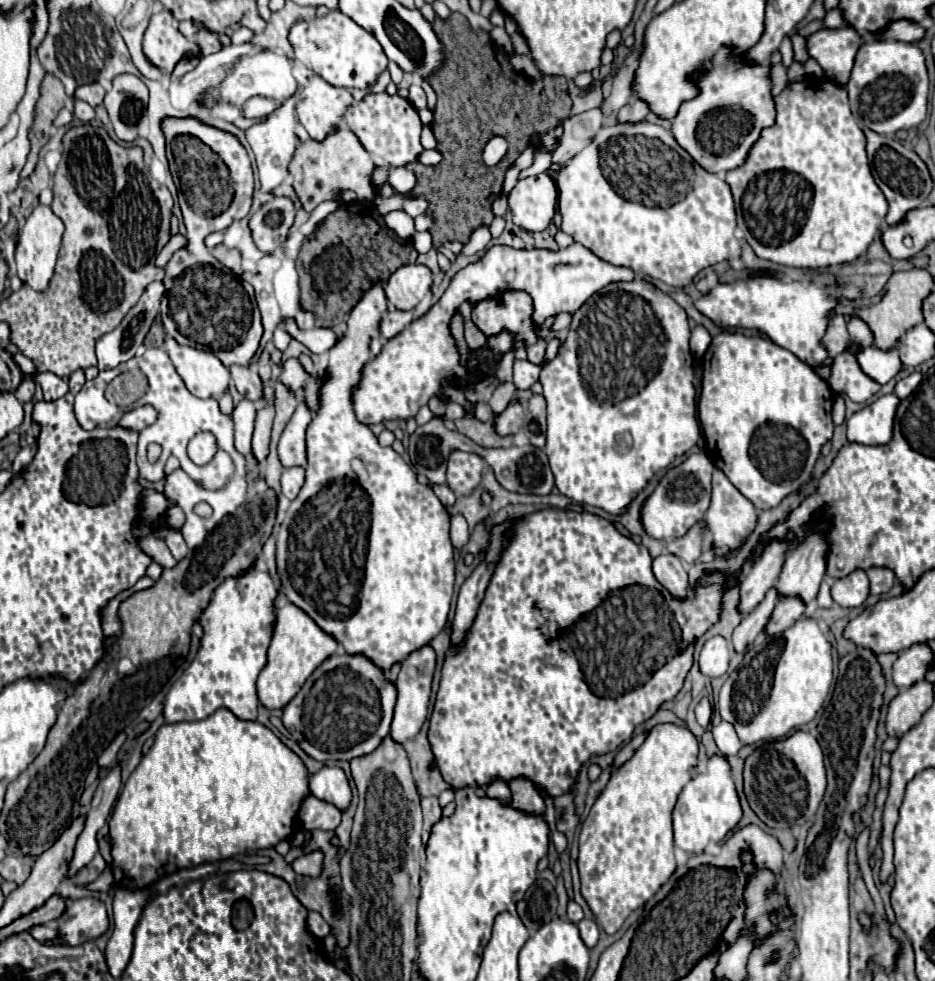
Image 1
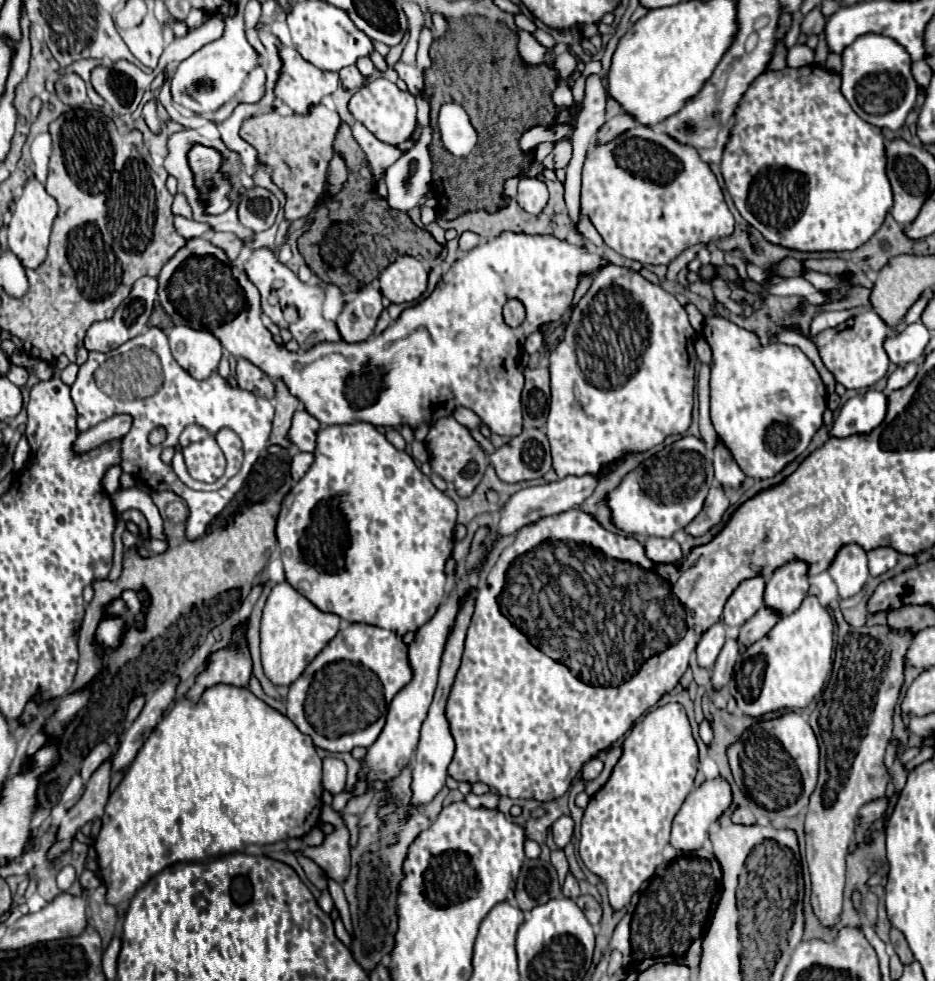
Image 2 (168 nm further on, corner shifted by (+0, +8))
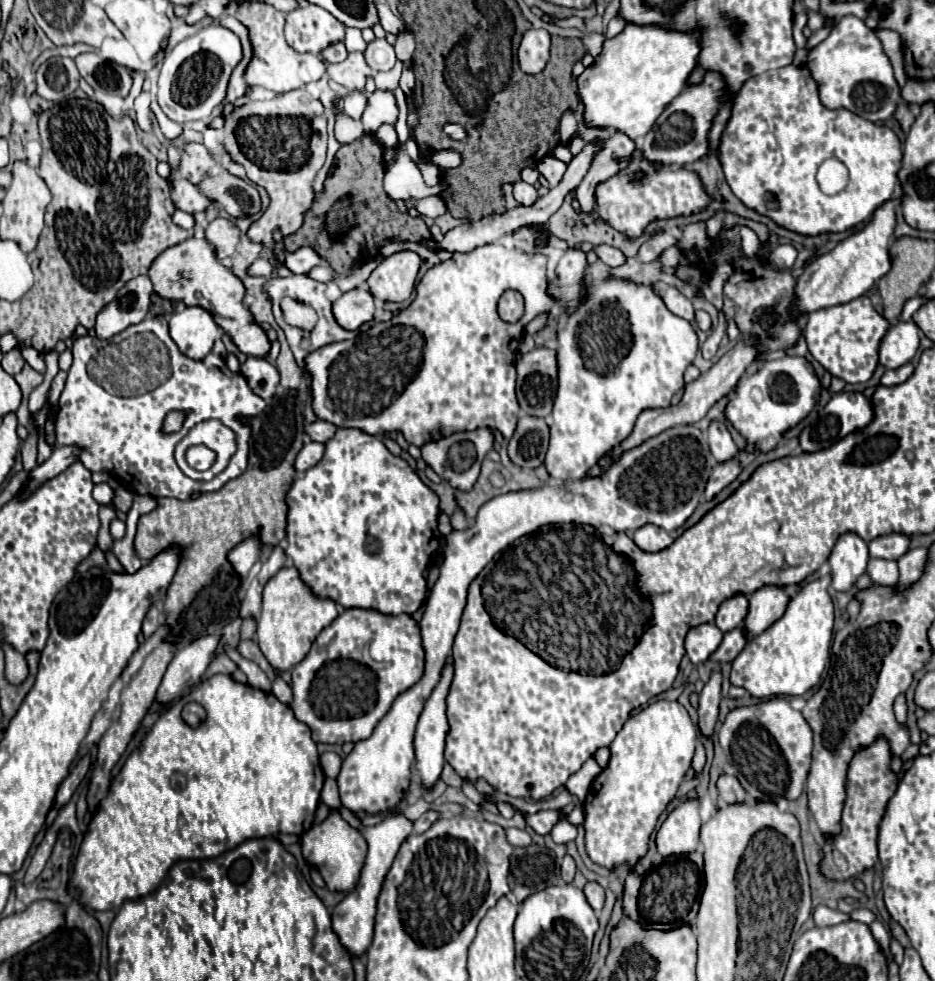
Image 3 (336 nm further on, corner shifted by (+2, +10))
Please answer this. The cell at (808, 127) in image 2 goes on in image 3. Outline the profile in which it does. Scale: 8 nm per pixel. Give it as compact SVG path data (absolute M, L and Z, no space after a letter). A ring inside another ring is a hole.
M787 65L773 69L767 75L751 77L743 83L733 101L731 117L719 141L717 159L731 191L745 207L773 219L783 229L815 237L821 233L843 233L861 223L867 223L875 209L891 199L899 179L901 143L897 135L885 125L865 121L843 107L827 109L819 101L819 85L811 77L807 65ZM829 157L837 157L843 165L847 165L849 171L849 183L837 195L821 193L815 179L819 165Z

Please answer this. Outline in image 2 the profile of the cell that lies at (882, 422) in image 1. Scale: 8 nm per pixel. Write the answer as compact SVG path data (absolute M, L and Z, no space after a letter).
M867 391L841 405L837 419L829 427L831 437L849 437L855 433L869 433L885 419L887 397L881 391Z

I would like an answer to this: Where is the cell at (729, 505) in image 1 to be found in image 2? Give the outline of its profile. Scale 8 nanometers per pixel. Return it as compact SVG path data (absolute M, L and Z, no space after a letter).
M717 441L715 445L715 455L713 455L713 465L715 465L715 479L719 485L725 489L739 487L739 483L745 479L745 473L729 453L729 449Z

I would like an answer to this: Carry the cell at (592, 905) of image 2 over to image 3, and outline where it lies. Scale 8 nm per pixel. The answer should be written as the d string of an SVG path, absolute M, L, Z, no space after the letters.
M587 883L583 887L583 893L587 897L587 903L595 909L595 913L601 913L603 903L605 903L605 891L603 891L603 887L597 885L597 883Z

